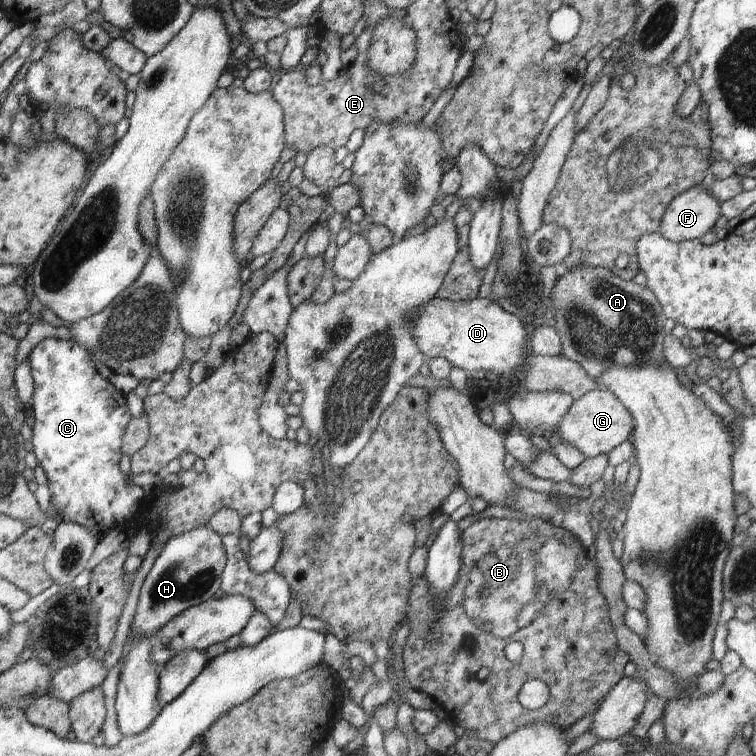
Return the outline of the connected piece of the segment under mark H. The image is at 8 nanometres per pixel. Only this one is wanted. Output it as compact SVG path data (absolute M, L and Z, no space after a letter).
M207 525L200 526L168 539L144 580L134 621L132 634L138 638L154 638L156 632L166 626L191 606L202 604L218 592L221 574L226 564L226 550L222 537Z

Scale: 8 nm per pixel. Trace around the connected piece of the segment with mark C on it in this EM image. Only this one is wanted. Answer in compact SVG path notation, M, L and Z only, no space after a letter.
M51 334L41 336L37 343L32 344L26 358L34 381L31 404L34 414L32 455L35 463L42 466L47 478L46 485L51 492L48 515L57 514L62 522L81 524L101 542L106 532L117 530L136 517L140 510L139 502L147 497L142 487L130 484L130 478L122 476L118 468L123 436L132 416L126 405L125 394L98 373L90 353L74 339L60 339Z

